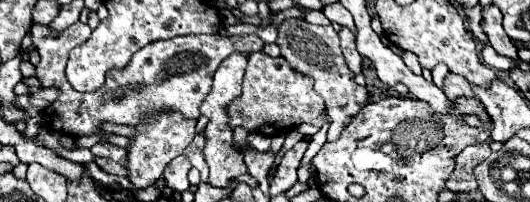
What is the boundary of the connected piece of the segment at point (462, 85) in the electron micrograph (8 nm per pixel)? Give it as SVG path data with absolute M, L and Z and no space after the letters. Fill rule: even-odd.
M448 74L444 78L444 86L442 86L444 94L454 102L458 100L460 96L468 96L468 98L474 98L474 92L470 88L470 82L466 78L460 78L456 74Z

